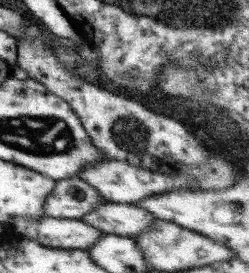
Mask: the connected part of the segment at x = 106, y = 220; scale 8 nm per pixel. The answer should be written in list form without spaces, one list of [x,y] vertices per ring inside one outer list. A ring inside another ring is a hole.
[[[114,202],[99,203],[79,219],[99,229],[101,233],[129,238],[145,232],[154,222],[158,221],[151,213],[134,204]]]

